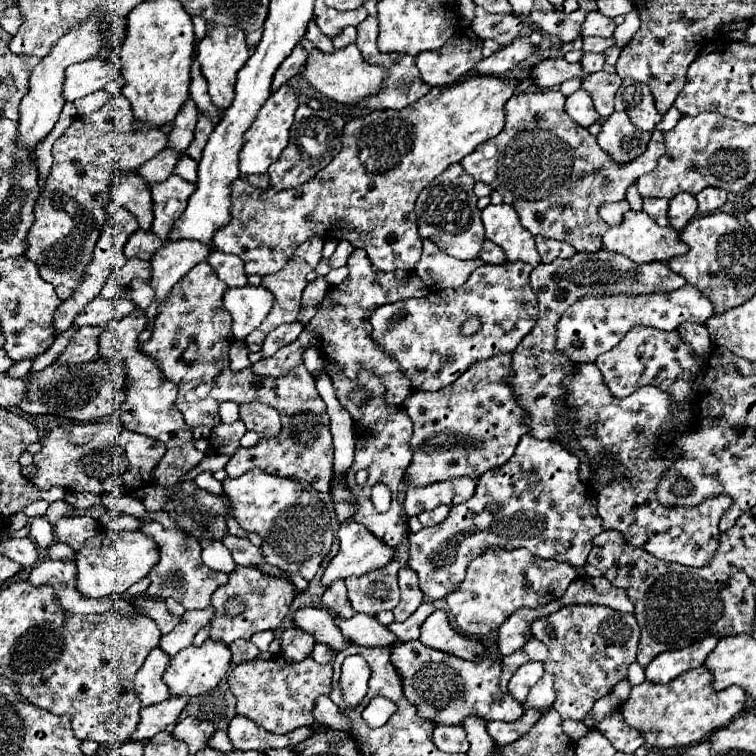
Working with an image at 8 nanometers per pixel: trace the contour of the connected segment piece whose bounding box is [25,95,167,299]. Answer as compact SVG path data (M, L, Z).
M113 95L107 101L107 105L101 107L99 111L77 117L71 123L71 127L55 141L51 175L47 179L45 191L39 195L35 205L35 223L27 237L25 257L37 265L41 279L55 285L55 293L59 295L59 299L67 299L73 295L77 283L81 281L83 267L89 263L93 255L93 247L105 225L105 215L111 201L109 189L113 187L117 179L115 173L121 171L121 175L125 175L125 173L137 171L139 165L143 165L145 161L151 161L151 157L163 151L165 145L167 145L167 135L161 133L157 127L147 127L145 123L139 123L139 121L135 125L133 109L129 101L125 99L125 95Z

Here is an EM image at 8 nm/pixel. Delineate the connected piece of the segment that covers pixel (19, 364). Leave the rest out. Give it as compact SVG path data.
M15 361L15 365L5 371L5 375L13 377L13 379L25 379L31 371L31 365L33 365L33 361Z

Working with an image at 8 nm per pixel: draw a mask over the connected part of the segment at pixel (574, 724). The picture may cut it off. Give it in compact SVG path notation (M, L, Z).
M563 721L563 731L573 739L573 741L579 741L581 737L585 737L585 733L589 731L585 727L583 721Z

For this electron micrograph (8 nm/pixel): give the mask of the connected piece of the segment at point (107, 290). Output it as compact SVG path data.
M127 259L125 265L117 271L113 271L99 293L101 299L129 299L137 305L137 309L145 309L153 301L153 289L149 287L149 261L141 259Z

